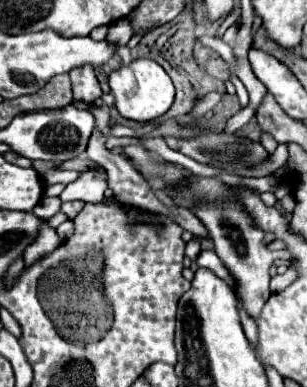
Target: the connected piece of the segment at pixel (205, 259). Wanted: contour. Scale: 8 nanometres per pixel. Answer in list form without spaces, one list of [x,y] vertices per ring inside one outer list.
[[[203,250],[199,254],[199,258],[197,258],[197,266],[199,268],[209,268],[215,276],[221,276],[221,280],[225,280],[233,292],[237,290],[237,284],[233,280],[233,274],[225,268],[225,264],[221,264],[221,260],[217,258],[217,254],[213,250]]]

